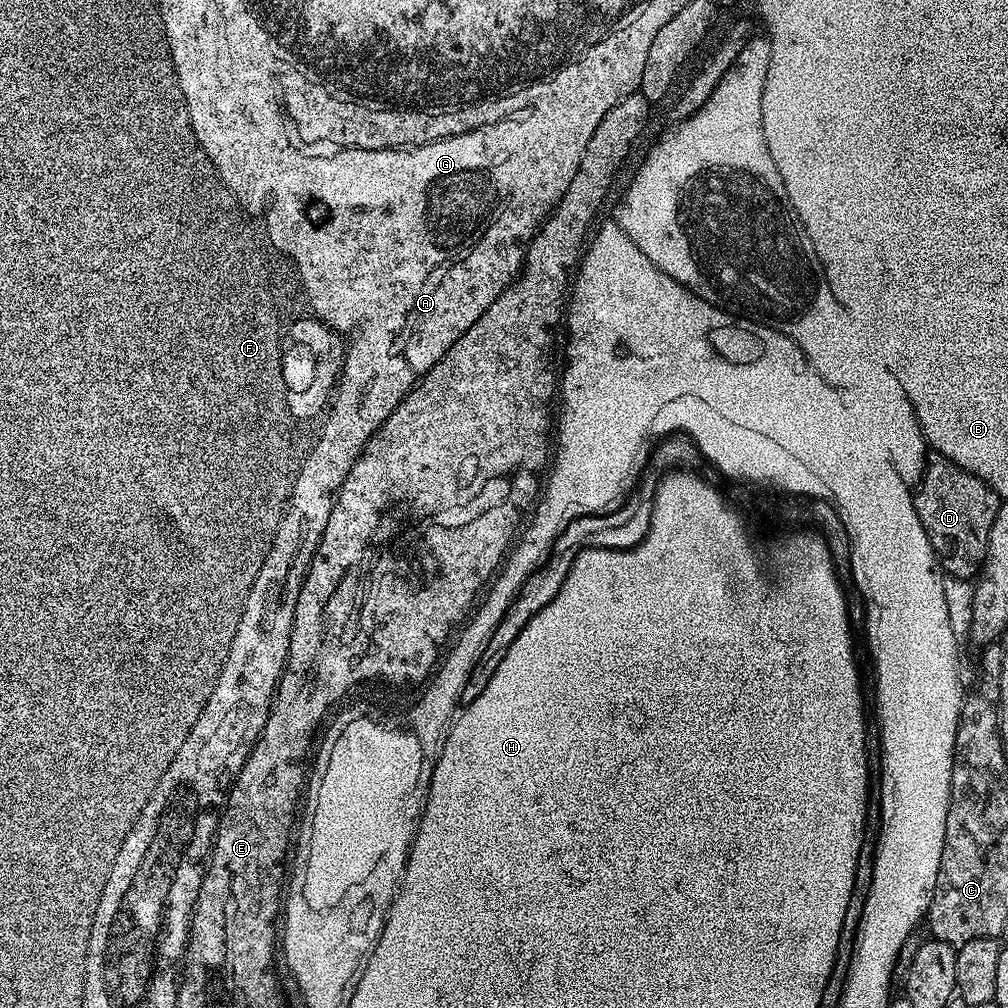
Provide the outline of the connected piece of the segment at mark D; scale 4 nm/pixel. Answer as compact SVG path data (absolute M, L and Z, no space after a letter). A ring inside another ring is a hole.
M943 458L929 459L928 466L924 469L924 476L920 479L918 491L914 496L916 513L926 530L926 538L930 538L930 546L934 550L941 569L951 579L953 576L956 580L970 579L971 581L981 571L984 556L988 553L990 530L994 526L994 518L1002 503L1000 497L989 484L982 482L982 478L962 470L954 462Z

